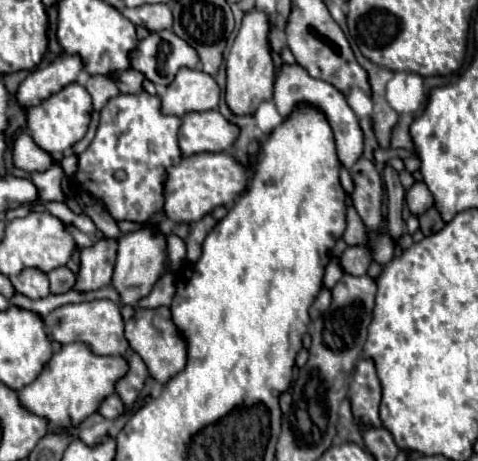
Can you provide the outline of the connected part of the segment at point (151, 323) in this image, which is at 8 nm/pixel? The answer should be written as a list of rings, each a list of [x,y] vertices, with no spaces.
[[[136,308],[134,316],[124,326],[124,336],[130,348],[144,360],[150,378],[154,378],[158,384],[166,384],[186,366],[186,342],[178,336],[178,330],[174,328],[170,308]]]

